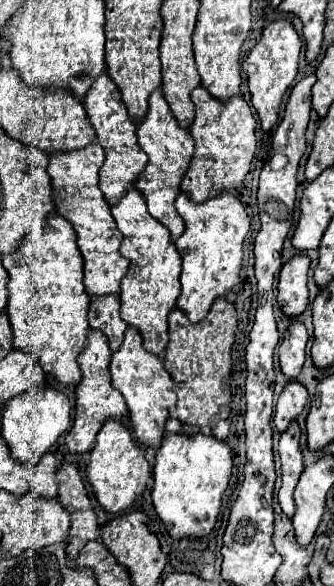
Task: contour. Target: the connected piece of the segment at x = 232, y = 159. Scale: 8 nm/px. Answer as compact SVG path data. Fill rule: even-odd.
M197 87L191 93L191 101L195 103L195 121L189 129L195 139L195 157L185 173L185 181L181 183L181 191L189 195L195 203L205 203L211 197L217 197L223 191L233 191L243 185L245 175L251 171L251 161L255 157L255 117L247 105L247 101L237 95L229 101L217 101L203 87Z

